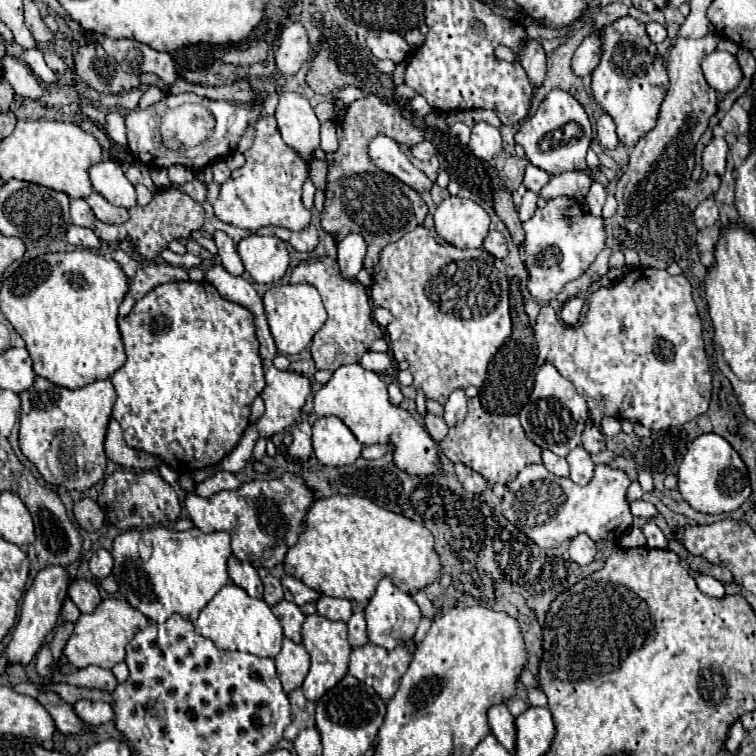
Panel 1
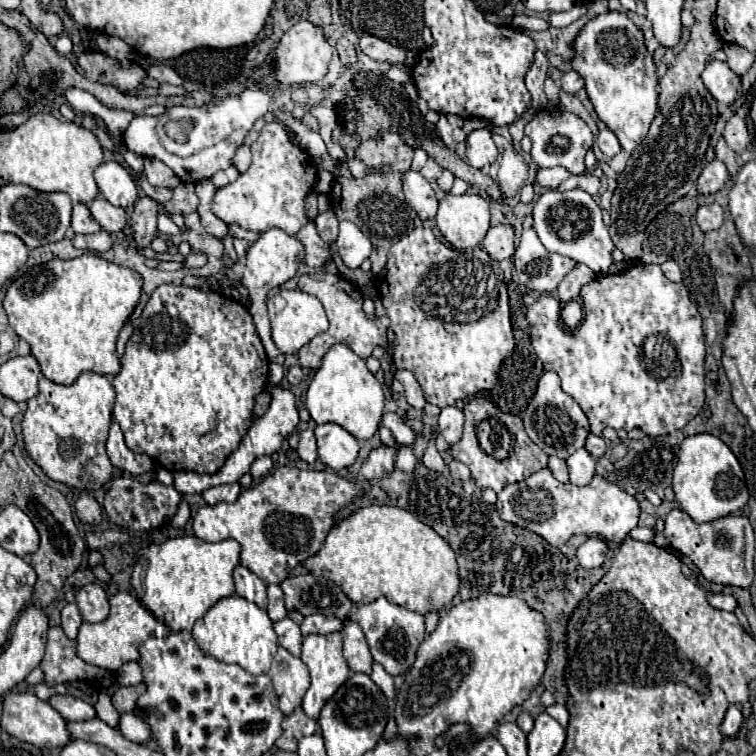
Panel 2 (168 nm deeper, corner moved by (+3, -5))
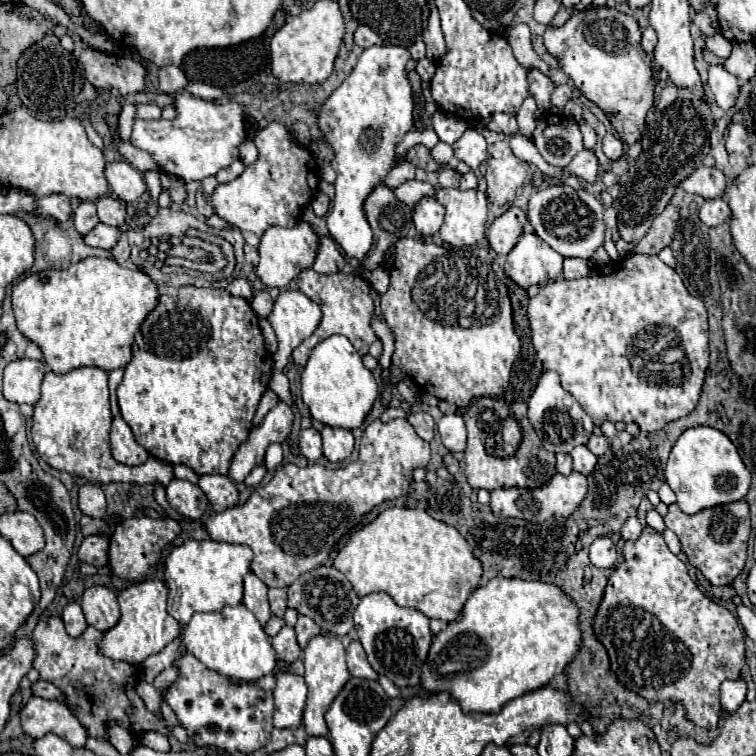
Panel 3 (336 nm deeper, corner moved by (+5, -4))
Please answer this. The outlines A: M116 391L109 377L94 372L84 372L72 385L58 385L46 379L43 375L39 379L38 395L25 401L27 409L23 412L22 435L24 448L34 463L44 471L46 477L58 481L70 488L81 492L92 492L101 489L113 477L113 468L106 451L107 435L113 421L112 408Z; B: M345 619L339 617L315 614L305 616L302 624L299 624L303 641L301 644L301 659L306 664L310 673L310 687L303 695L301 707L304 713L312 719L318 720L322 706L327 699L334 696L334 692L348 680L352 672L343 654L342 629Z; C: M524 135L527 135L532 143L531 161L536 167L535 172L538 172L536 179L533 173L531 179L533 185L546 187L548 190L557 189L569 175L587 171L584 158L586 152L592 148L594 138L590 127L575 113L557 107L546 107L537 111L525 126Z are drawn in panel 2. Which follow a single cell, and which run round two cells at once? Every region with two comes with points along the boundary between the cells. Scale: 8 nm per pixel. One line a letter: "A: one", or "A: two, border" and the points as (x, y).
A: one
B: two, border (340, 632), (334, 631), (327, 634), (311, 633), (303, 637)
C: two, border (536, 168), (562, 166), (571, 173)

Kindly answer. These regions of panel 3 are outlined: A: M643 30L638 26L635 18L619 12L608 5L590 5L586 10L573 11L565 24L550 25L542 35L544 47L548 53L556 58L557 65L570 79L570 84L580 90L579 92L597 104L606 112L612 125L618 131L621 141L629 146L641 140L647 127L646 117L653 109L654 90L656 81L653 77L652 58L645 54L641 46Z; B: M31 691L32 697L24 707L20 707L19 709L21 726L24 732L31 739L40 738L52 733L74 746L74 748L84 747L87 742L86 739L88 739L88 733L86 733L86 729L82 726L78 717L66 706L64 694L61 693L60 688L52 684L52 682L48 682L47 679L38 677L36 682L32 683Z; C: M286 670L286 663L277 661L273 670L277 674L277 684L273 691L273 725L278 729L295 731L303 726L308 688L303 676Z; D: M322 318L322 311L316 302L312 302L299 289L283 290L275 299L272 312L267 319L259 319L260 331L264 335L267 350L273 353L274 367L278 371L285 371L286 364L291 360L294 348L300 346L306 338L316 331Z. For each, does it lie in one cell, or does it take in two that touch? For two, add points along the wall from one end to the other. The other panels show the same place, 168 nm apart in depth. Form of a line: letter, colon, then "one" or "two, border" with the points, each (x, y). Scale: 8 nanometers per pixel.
A: one
B: two, border (32, 696), (37, 695), (46, 699), (58, 699), (64, 703)
C: one
D: two, border (267, 318), (275, 334), (276, 348), (273, 353)

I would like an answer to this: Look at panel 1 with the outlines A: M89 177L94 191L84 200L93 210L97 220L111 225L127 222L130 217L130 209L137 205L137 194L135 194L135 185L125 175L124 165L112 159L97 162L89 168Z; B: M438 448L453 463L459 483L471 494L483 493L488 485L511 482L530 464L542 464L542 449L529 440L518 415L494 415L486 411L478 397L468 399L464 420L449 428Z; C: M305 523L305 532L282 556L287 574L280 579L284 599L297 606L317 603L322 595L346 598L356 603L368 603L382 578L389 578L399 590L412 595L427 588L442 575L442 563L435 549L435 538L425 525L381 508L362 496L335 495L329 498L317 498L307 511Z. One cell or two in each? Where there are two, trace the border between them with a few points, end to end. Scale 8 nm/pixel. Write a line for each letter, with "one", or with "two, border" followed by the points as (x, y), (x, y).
A: two, border (94, 191), (100, 193), (114, 205), (129, 209)
B: two, border (453, 464), (456, 461), (462, 461), (476, 471), (488, 484)
C: two, border (287, 575), (290, 574), (298, 577), (306, 585), (316, 589), (321, 595)

